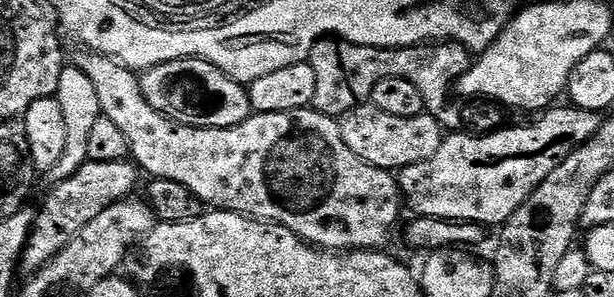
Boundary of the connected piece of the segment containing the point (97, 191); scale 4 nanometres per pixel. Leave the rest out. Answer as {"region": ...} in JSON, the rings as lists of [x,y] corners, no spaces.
{"region":[[[130,159],[87,161],[79,171],[72,173],[72,177],[62,183],[53,184],[42,208],[37,208],[34,228],[31,229],[26,247],[22,251],[21,270],[26,271],[27,276],[41,271],[42,267],[48,265],[48,261],[52,261],[76,237],[76,233],[80,233],[80,229],[84,229],[84,225],[88,225],[88,221],[92,221],[92,217],[104,213],[108,205],[133,196],[138,175],[140,176],[139,168]]]}

